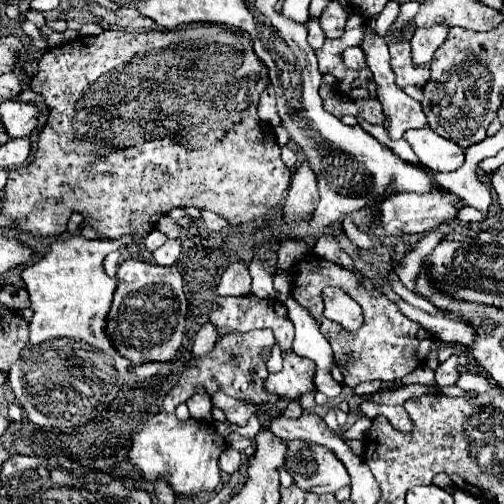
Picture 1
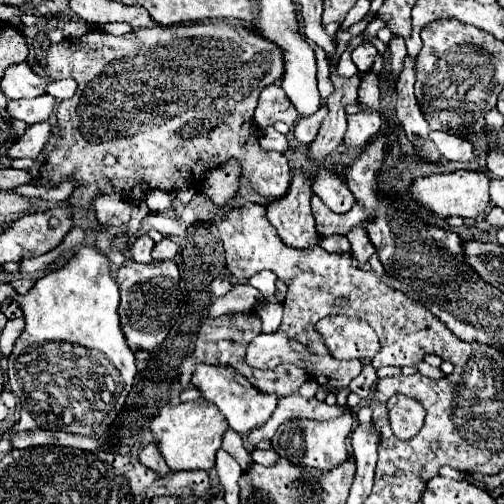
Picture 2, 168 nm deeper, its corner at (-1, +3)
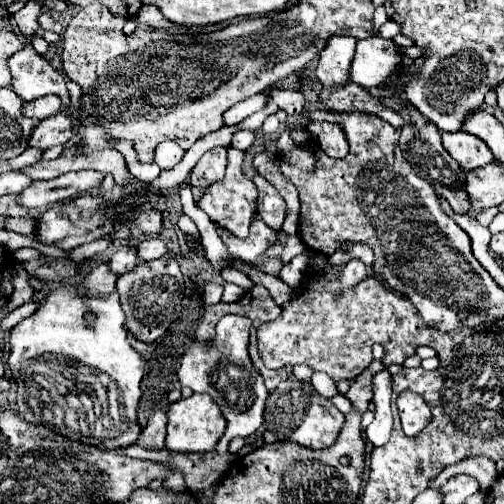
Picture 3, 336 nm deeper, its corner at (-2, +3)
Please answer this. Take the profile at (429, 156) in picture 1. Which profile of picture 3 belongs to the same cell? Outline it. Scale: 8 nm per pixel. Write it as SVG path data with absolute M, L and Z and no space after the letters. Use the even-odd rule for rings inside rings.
M442 132L442 144L446 152L468 172L494 162L490 148L468 132Z

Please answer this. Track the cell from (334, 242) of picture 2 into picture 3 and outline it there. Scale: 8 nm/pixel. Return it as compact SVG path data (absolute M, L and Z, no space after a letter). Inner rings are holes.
M346 244L344 248L338 248L338 252L334 252L330 256L330 262L334 262L334 266L340 266L340 264L346 264L348 260L352 258L358 258L362 260L366 266L371 267L372 262L374 262L374 254L372 254L372 249L366 244Z

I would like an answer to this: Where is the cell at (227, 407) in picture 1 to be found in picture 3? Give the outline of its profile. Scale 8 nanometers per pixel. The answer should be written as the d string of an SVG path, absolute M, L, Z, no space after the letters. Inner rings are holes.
M224 316L216 324L216 338L214 342L206 346L190 344L188 352L182 356L182 364L178 368L178 380L182 386L188 386L192 392L200 394L210 394L214 402L220 406L228 426L218 442L215 450L219 454L225 454L228 442L232 438L248 438L252 436L260 424L264 422L264 408L268 400L268 390L264 386L262 376L258 370L254 370L250 356L248 356L248 336L250 336L250 318L246 316ZM214 376L220 376L220 380ZM224 376L224 378L222 378ZM224 382L224 384L220 384Z

